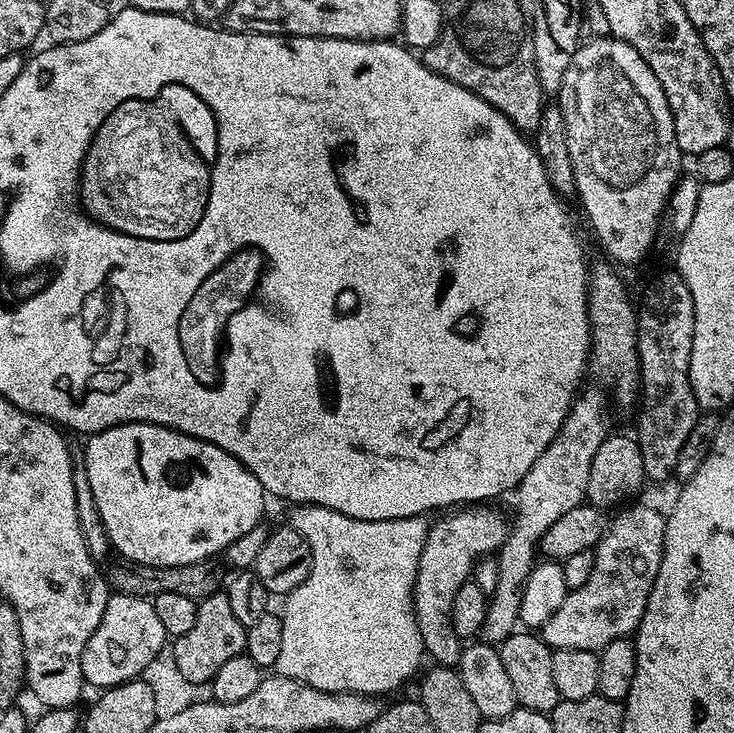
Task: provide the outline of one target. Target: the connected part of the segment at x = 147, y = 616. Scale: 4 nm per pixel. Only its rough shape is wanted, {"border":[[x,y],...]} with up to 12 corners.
{"border":[[109,595],[85,685],[137,679],[166,633],[151,599]]}

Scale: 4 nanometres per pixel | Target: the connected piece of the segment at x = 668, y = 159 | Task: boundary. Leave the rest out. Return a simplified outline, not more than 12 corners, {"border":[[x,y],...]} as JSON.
{"border":[[577,48],[558,93],[575,195],[617,265],[682,176],[642,54]]}

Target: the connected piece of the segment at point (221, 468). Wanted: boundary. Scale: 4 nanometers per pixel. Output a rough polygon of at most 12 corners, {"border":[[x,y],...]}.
{"border":[[160,424],[82,449],[125,560],[219,557],[265,519],[238,458]]}

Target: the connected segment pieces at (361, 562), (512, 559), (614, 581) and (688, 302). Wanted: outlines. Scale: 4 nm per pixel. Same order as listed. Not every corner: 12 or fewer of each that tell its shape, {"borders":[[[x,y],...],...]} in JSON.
{"borders":[[[291,510],[275,675],[383,697],[426,656],[429,525]],[[586,388],[514,489],[483,643],[520,624],[542,534],[585,503],[610,435],[609,393]],[[665,513],[613,515],[590,578],[539,629],[599,654],[631,637],[662,566]],[[679,272],[638,300],[645,477],[664,480],[702,415],[694,297]]]}

